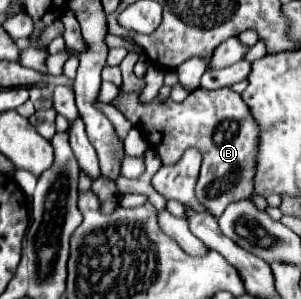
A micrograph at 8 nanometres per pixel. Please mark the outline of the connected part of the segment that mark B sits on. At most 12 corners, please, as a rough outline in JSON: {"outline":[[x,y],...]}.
{"outline":[[238,92],[112,104],[164,164],[202,152],[200,204],[252,196],[260,126]]}

